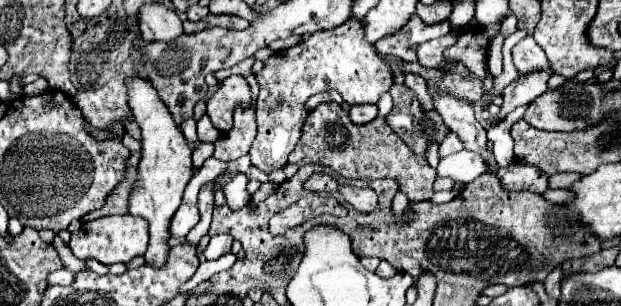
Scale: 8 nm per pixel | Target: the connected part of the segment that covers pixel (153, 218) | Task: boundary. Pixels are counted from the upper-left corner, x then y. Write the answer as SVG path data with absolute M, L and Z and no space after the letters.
M133 74L125 84L129 88L129 106L135 122L141 128L141 142L143 142L141 160L137 166L137 180L129 194L129 214L143 216L149 222L151 240L145 252L145 262L161 266L167 258L169 220L181 204L183 188L191 180L189 164L193 150L185 140L183 132L179 130L179 126L173 122L173 114L169 114L169 108L165 106L165 102L161 102L161 96L157 94L157 88L153 86L153 82L149 82L149 78Z

